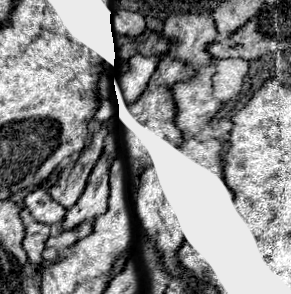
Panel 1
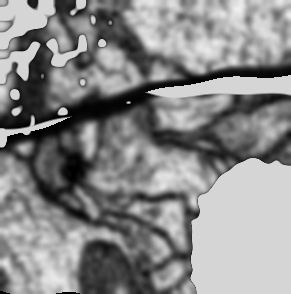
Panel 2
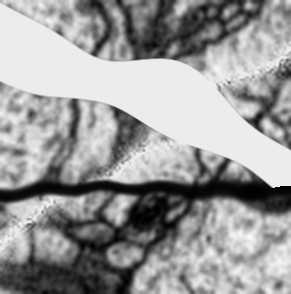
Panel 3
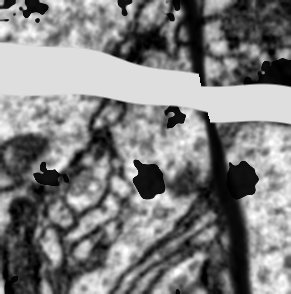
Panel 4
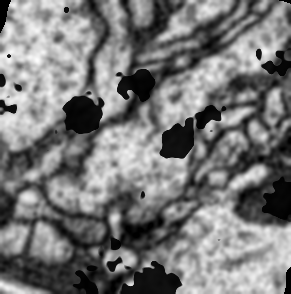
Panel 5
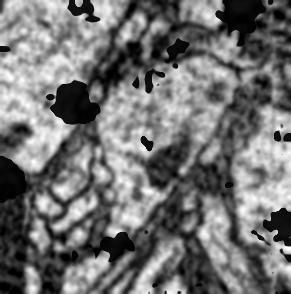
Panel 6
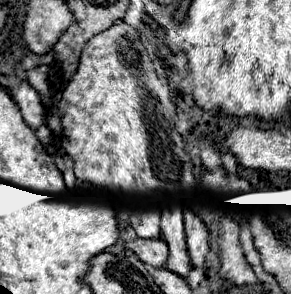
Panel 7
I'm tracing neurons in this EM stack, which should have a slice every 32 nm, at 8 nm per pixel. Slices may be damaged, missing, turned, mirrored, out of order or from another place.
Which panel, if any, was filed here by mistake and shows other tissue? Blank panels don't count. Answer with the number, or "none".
none

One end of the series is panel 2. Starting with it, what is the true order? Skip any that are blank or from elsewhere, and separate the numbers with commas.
2, 1, 3, 5, 4, 6, 7

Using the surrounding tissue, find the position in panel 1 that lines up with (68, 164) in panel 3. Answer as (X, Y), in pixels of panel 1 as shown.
(211, 147)

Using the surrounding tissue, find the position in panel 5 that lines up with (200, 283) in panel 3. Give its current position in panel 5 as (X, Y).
(194, 290)

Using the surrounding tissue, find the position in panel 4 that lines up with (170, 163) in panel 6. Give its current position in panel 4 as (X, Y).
(193, 176)

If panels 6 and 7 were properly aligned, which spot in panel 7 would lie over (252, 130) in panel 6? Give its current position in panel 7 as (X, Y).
(181, 63)

